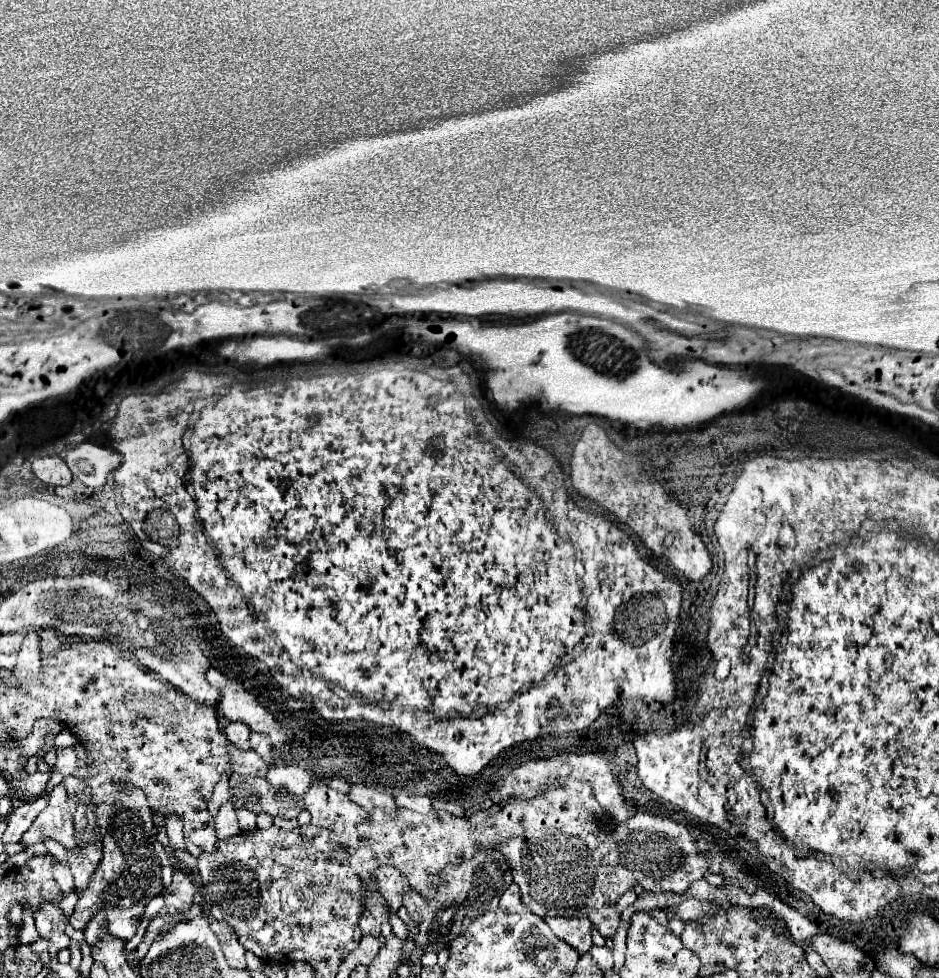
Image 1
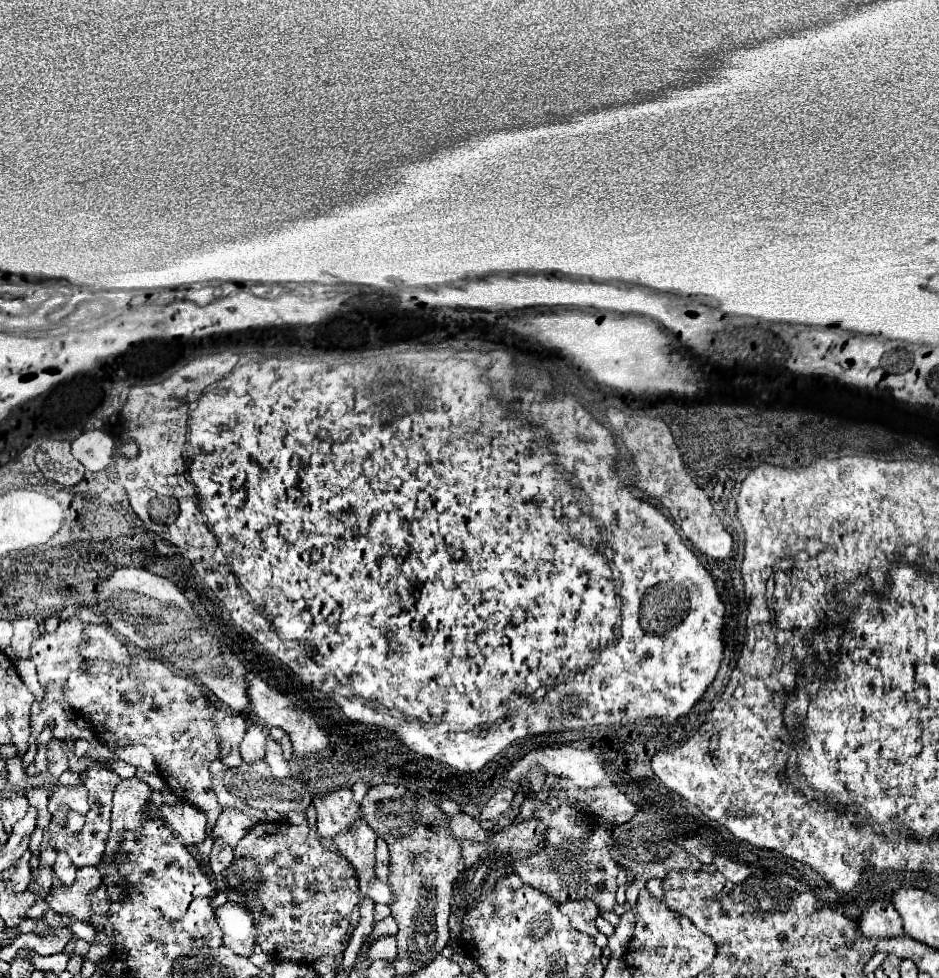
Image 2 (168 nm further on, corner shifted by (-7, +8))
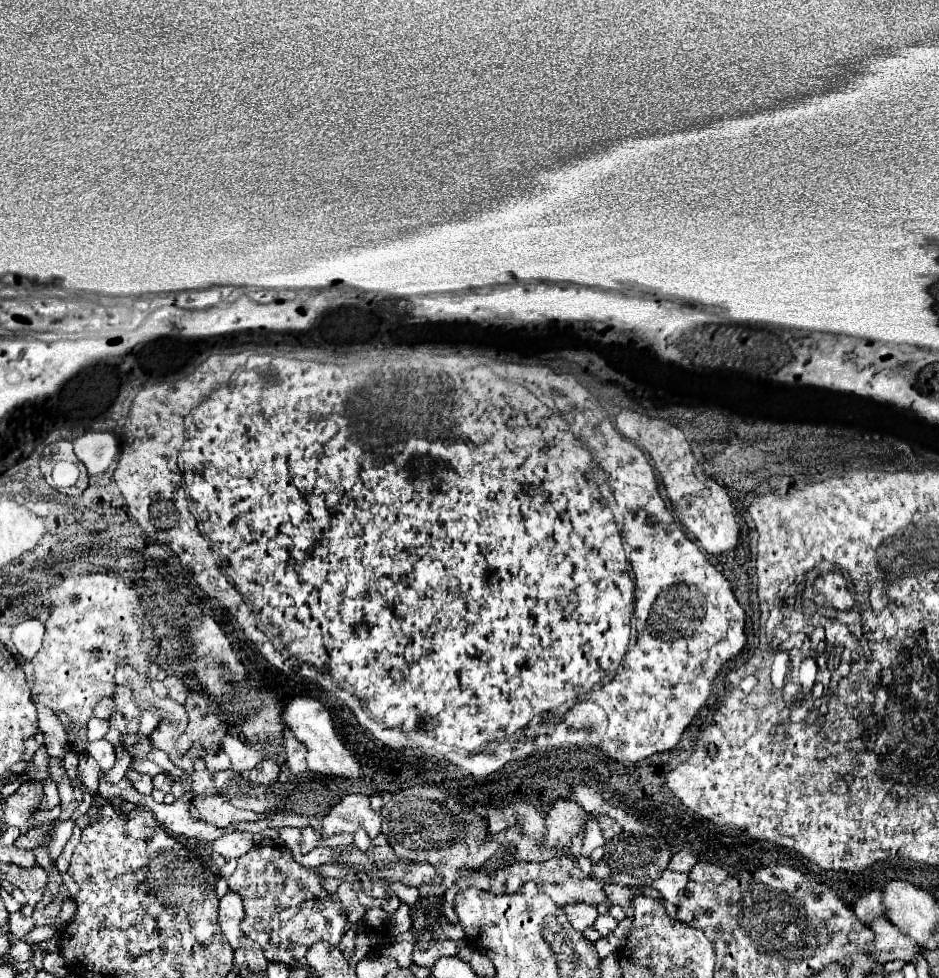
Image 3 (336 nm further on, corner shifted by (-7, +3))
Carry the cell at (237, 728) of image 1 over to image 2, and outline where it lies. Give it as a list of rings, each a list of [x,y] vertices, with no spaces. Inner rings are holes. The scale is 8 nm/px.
[[[256,723],[248,725],[248,731],[244,735],[244,741],[240,745],[240,753],[242,759],[246,763],[256,763],[260,759],[264,759],[264,751],[266,751],[266,735],[264,729]]]

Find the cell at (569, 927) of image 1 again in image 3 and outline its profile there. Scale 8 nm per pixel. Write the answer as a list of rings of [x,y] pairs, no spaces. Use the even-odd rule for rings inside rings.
[[[584,902],[568,904],[568,906],[564,906],[564,912],[566,912],[570,924],[572,924],[578,932],[584,932],[586,928],[592,928],[592,926],[594,926],[594,920],[596,920],[596,916],[598,916],[596,906],[590,906],[590,904],[584,904]]]

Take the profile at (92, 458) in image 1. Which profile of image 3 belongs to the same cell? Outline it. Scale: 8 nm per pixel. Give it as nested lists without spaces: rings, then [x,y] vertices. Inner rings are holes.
[[[86,432],[74,440],[74,452],[90,476],[102,474],[116,460],[120,440],[110,432]]]

